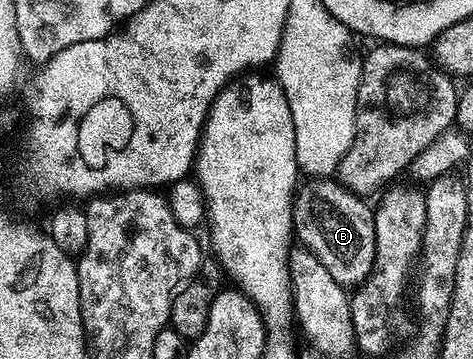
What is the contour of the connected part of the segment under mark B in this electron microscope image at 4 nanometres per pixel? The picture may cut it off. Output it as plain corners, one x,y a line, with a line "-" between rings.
310,180
297,191
294,200
294,229
305,249
312,251
332,272
332,280
336,280
344,288
354,288
365,282
370,275
374,263
374,219
372,206
365,197
359,196
346,189
345,186
334,180

